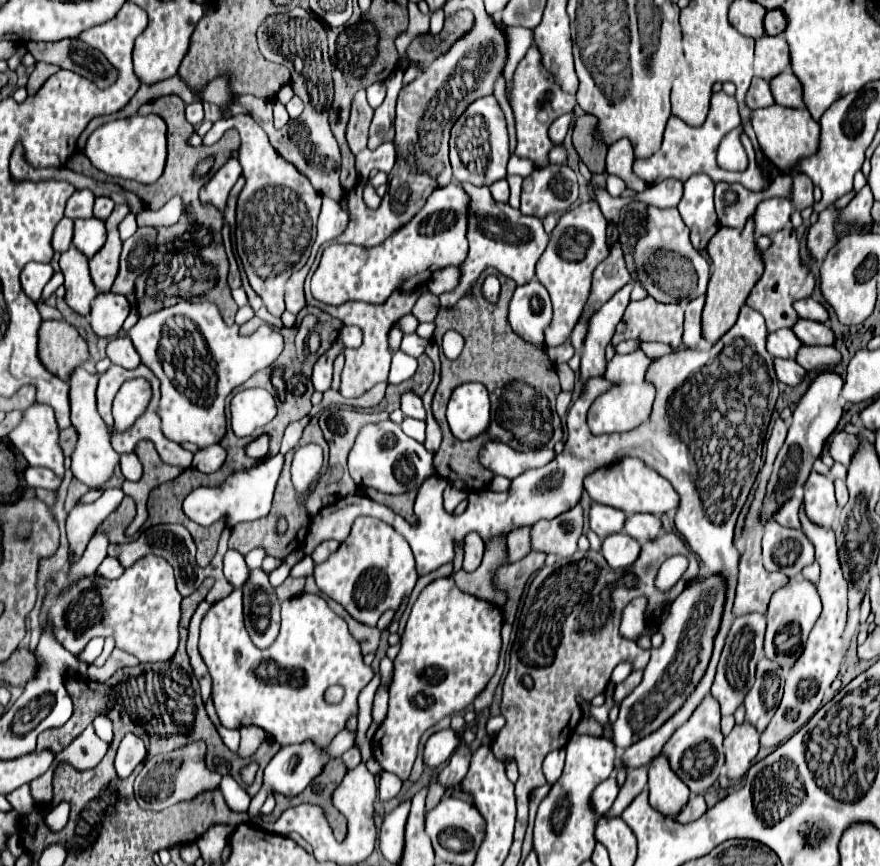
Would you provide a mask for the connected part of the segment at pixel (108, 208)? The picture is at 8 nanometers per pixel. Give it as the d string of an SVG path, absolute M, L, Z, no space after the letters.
M97 197L97 201L95 201L95 209L93 209L93 215L99 217L99 219L107 219L107 217L111 215L113 207L115 207L115 203L113 203L109 197Z

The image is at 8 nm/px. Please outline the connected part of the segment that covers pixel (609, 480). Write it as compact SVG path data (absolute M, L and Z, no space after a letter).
M623 459L607 469L591 473L585 481L585 491L591 495L595 503L617 507L627 515L635 513L665 515L669 511L677 511L679 507L679 493L673 489L673 485L639 459Z

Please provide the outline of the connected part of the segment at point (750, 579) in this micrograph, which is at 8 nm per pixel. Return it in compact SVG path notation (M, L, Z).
M755 517L755 523L747 529L747 545L739 563L739 583L735 593L733 611L737 617L749 613L767 613L771 595L789 583L789 577L779 571L767 571L761 559L761 533L763 523Z

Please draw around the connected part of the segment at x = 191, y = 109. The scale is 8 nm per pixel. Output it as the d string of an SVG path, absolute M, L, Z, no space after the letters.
M191 103L191 105L187 105L185 115L187 115L187 121L189 121L191 125L199 125L199 123L203 121L203 105L201 105L201 103Z

